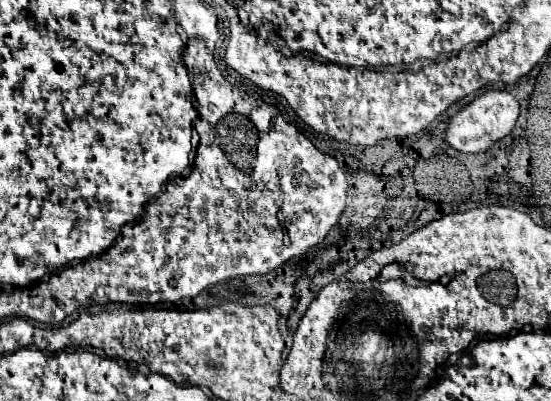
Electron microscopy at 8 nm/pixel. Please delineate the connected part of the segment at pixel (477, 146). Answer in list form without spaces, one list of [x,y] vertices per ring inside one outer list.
[[[501,89],[485,91],[483,95],[475,97],[467,107],[463,107],[457,115],[451,117],[447,129],[445,129],[445,141],[449,147],[461,153],[483,153],[493,143],[501,141],[511,133],[515,127],[515,121],[519,117],[519,103],[517,99]]]

